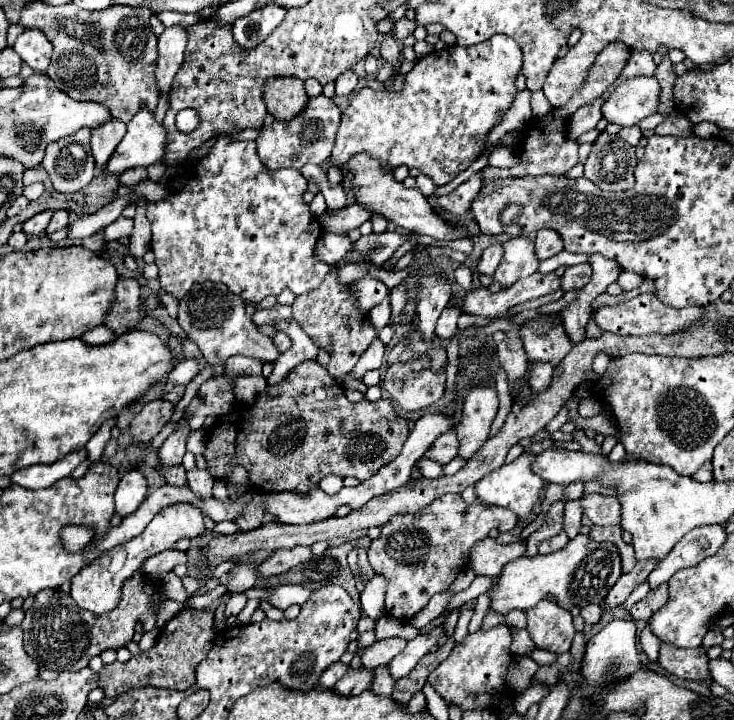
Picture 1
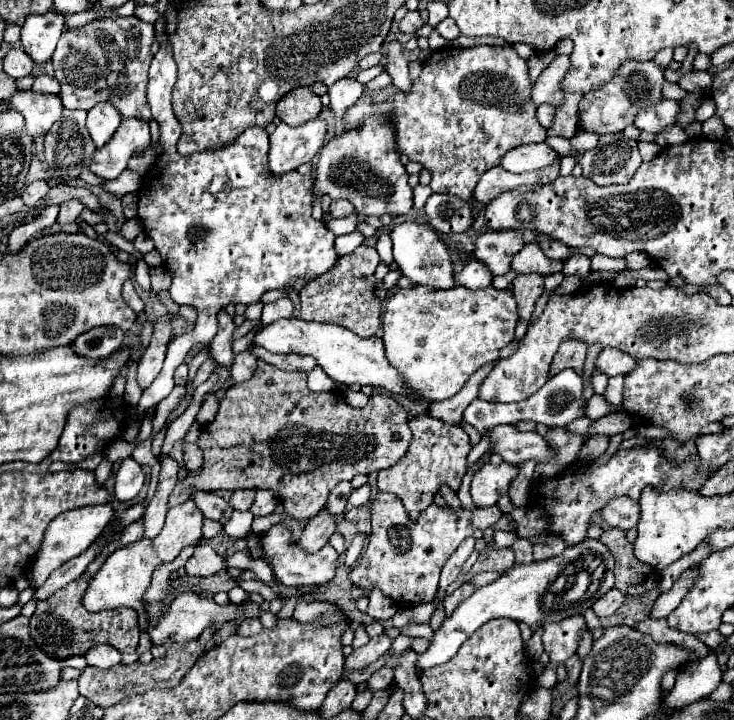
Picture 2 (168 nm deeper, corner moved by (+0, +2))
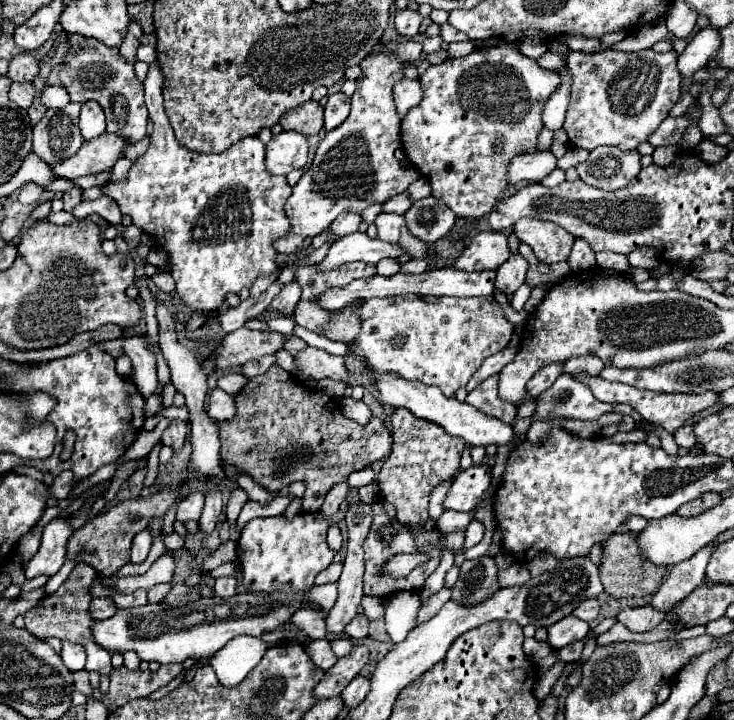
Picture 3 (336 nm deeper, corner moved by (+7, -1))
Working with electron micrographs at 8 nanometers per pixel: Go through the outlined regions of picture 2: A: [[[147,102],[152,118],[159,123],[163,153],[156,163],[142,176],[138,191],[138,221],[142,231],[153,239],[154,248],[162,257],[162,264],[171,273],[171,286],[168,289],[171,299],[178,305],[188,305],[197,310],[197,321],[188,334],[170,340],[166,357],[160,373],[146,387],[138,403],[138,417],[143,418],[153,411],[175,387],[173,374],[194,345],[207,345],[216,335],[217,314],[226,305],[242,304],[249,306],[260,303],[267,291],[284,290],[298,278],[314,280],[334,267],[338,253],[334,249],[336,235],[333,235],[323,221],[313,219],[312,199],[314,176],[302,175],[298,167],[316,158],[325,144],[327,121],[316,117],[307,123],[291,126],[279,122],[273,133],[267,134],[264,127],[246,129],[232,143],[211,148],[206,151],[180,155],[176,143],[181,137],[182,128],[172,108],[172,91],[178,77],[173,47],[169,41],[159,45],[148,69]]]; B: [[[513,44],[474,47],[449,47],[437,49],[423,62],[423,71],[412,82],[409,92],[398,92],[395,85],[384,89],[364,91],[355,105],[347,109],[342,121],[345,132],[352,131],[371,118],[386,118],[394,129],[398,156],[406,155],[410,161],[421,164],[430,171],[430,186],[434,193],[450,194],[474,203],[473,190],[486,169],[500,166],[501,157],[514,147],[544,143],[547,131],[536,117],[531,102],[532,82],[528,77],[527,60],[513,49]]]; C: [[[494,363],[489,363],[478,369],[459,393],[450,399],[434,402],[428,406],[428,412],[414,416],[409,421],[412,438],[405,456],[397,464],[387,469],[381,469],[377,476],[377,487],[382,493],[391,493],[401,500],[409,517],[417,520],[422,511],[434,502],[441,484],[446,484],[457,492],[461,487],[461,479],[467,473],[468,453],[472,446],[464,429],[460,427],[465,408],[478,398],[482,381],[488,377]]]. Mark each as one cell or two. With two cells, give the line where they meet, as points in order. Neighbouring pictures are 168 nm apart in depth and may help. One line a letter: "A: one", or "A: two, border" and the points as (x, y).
A: two, border (268, 134), (268, 168), (275, 174), (283, 174), (295, 170)
B: one
C: two, border (427, 413), (440, 420), (459, 425)

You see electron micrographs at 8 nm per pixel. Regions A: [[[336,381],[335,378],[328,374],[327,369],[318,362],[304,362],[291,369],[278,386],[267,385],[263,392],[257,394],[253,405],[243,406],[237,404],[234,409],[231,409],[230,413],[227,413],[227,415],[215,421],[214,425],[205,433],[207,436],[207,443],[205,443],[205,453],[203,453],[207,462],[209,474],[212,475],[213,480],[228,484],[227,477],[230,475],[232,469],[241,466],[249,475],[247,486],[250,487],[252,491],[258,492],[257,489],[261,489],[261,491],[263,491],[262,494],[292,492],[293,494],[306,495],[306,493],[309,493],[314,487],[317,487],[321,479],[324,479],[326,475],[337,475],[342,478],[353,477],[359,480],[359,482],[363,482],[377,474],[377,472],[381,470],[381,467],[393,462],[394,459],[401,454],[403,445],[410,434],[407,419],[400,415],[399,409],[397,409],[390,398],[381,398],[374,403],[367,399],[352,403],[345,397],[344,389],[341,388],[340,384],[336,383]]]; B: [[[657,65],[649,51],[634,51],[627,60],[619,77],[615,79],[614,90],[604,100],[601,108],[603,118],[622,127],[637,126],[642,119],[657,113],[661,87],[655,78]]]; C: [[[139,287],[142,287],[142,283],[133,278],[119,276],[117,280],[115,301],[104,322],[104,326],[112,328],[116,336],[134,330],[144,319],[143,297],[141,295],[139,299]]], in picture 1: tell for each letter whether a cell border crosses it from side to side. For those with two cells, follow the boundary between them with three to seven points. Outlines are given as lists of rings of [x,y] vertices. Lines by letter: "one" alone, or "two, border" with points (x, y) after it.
A: one
B: two, border (654, 77), (638, 75), (626, 78), (615, 84)
C: one

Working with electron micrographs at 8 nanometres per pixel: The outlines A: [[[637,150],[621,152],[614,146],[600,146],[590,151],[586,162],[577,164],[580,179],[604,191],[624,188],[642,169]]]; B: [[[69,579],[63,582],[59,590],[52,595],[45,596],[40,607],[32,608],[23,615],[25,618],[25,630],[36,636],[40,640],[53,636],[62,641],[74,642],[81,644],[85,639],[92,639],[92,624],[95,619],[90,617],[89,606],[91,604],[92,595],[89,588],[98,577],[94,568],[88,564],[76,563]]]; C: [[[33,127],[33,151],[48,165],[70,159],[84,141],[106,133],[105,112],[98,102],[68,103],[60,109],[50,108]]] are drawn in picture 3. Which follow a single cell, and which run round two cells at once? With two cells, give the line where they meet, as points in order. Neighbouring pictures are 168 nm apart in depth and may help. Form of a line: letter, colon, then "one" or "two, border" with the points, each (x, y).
A: one
B: one
C: two, border (81, 104), (78, 114), (78, 126), (85, 140)

